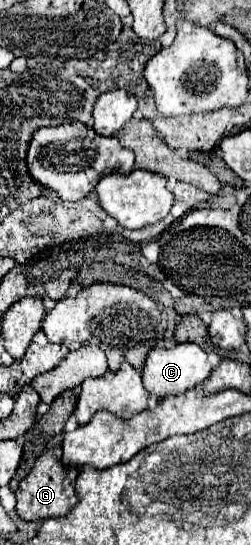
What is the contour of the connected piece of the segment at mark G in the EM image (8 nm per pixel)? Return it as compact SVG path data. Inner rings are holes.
M54 449L44 451L32 471L20 481L18 493L16 493L16 513L18 517L26 521L44 521L48 517L62 517L76 505L76 493L74 493L74 481L76 481L78 469L76 467L64 467L62 461L56 457Z

